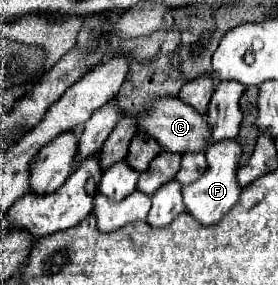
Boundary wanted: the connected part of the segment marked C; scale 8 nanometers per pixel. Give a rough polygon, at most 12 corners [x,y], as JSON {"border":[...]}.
{"border":[[160,99],[138,117],[174,153],[206,151],[208,117],[180,99]]}

